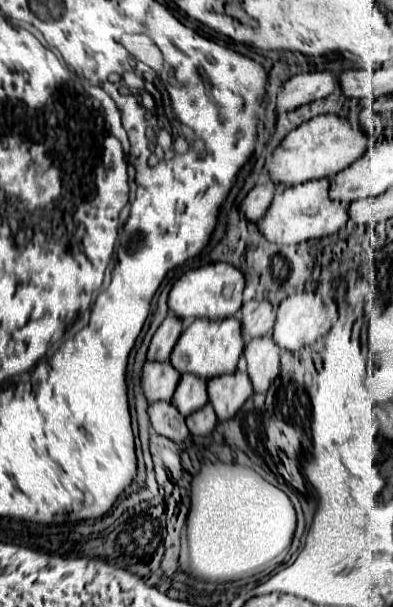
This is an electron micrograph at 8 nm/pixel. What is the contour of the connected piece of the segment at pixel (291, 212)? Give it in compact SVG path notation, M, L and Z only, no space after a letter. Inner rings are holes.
M331 178L309 180L303 184L285 188L283 194L275 198L267 214L259 220L259 228L263 230L263 236L279 244L299 244L303 240L337 234L345 224L349 224L351 222L349 208L347 204L341 204L339 200L333 200L329 196L329 188L331 188L329 180Z

